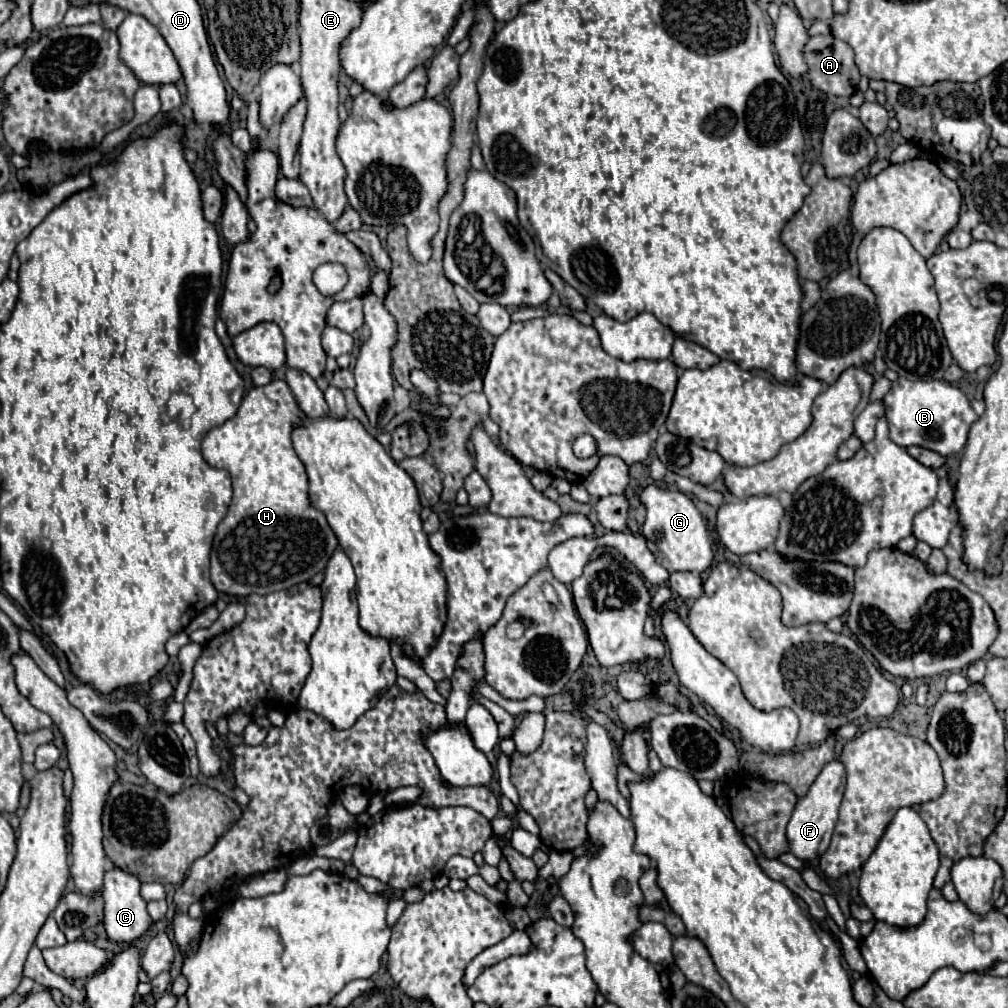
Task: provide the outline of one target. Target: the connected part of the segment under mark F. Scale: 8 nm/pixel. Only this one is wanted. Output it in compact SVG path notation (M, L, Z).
M835 758L821 770L817 780L809 788L807 796L803 796L797 802L797 806L793 810L793 816L789 820L789 826L787 826L787 840L789 840L791 852L799 860L813 862L813 860L817 860L825 854L825 850L831 842L833 828L837 824L837 812L839 812L839 804L843 800L845 782L847 782L847 772L843 770L843 762L839 762L839 758Z

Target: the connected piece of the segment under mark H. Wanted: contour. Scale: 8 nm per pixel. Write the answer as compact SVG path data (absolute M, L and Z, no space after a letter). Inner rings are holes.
M271 380L265 386L253 388L241 402L237 414L221 426L215 426L203 438L203 458L213 468L225 468L233 480L233 500L229 512L217 528L211 550L211 582L217 592L233 598L249 594L267 596L277 590L287 590L307 582L317 572L323 572L327 560L337 548L337 538L321 510L313 508L307 498L307 472L291 444L291 426L301 416L299 406L285 380Z

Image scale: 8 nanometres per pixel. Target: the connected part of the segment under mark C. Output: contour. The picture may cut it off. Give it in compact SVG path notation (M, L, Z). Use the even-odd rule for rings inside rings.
M113 868L105 874L105 886L103 886L103 900L105 900L105 930L109 940L117 944L131 944L133 940L141 938L153 924L151 916L147 914L147 902L139 894L141 882L131 876L125 870Z

